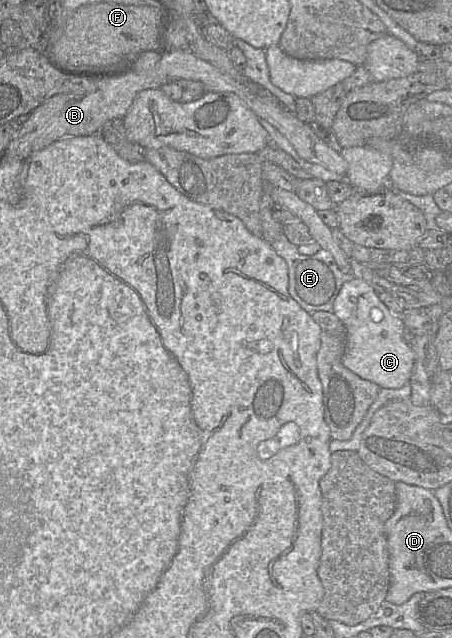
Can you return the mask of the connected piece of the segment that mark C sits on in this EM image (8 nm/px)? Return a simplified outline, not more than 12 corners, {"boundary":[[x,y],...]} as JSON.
{"boundary":[[358,276],[333,313],[342,363],[380,388],[410,383],[403,319]]}

